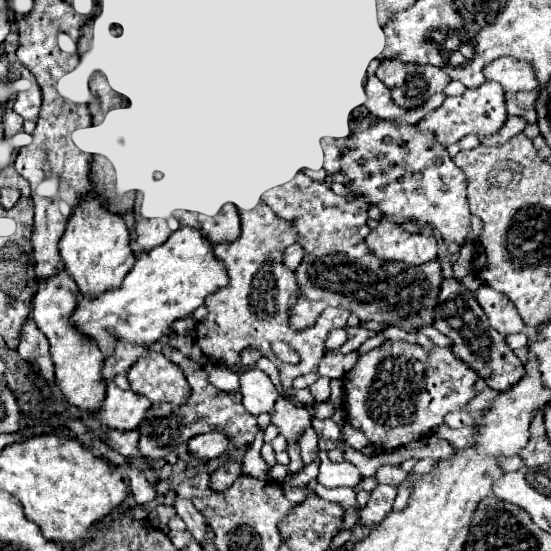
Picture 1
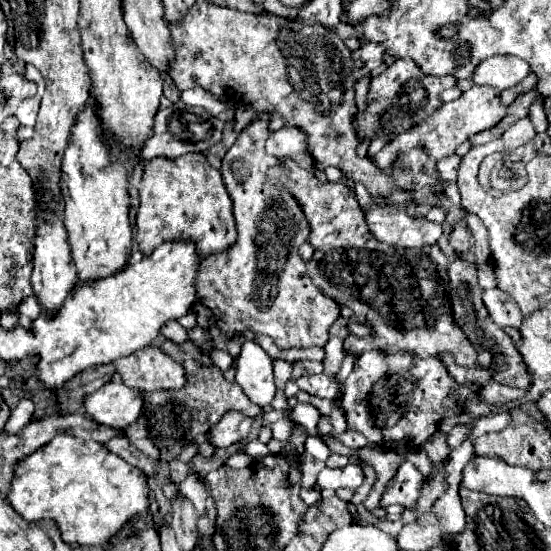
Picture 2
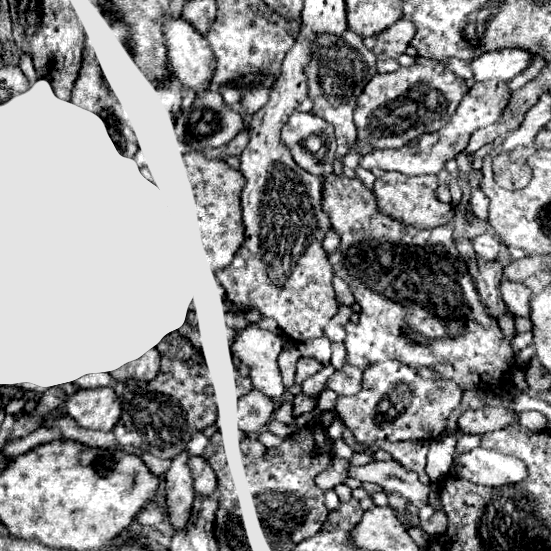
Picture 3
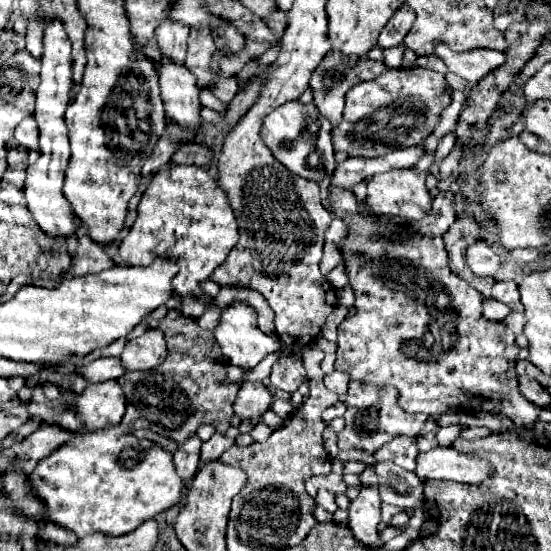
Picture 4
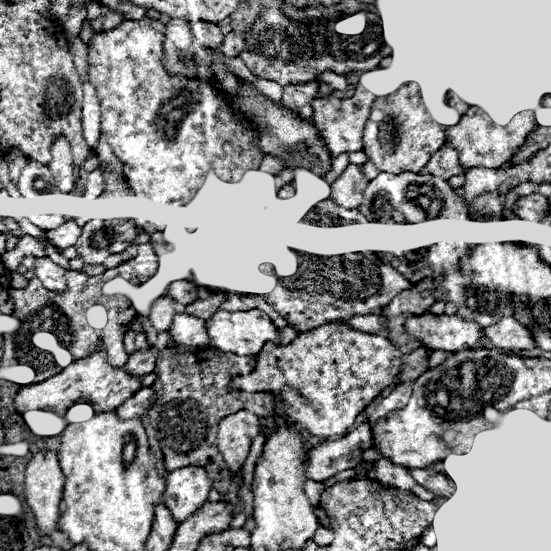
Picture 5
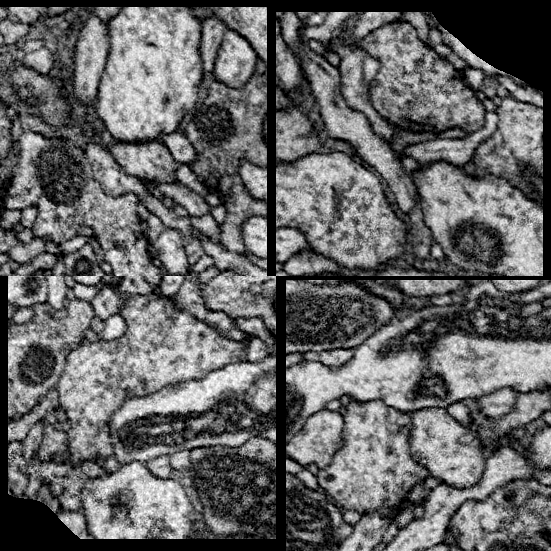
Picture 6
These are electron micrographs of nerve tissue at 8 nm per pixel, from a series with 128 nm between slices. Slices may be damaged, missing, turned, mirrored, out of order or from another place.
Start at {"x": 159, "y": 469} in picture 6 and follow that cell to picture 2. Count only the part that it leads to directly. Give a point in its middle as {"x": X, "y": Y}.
{"x": 503, "y": 310}

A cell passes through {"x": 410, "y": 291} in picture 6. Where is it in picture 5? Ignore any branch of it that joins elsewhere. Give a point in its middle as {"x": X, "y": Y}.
{"x": 447, "y": 332}

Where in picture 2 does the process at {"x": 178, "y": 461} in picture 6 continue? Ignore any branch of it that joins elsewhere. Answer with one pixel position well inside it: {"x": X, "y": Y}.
{"x": 460, "y": 240}

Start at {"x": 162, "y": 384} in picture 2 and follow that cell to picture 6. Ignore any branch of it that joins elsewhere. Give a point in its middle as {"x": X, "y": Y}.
{"x": 287, "y": 133}

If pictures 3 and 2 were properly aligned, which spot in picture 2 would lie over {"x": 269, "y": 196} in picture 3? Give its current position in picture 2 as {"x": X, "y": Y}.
{"x": 258, "y": 200}

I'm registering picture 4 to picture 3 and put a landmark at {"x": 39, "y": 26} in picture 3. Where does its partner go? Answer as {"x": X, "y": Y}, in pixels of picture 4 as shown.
{"x": 42, "y": 25}

